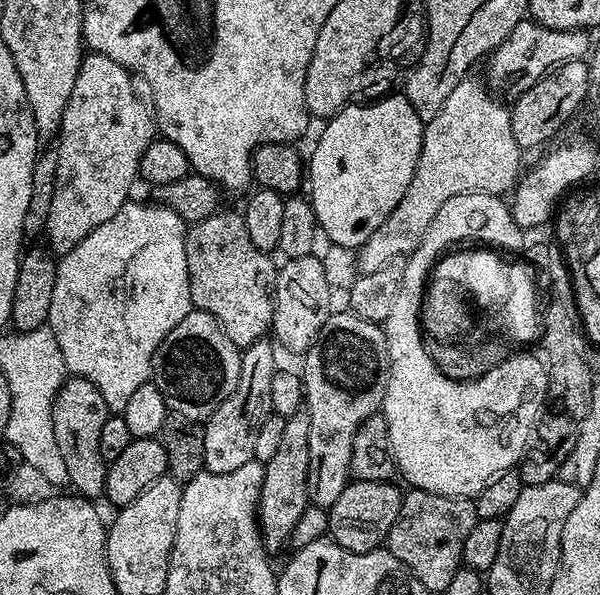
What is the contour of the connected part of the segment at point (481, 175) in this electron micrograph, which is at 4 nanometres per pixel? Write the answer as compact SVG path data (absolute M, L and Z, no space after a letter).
M467 75L463 81L456 83L452 95L444 99L444 107L440 107L440 115L436 119L425 122L422 131L422 150L416 163L416 175L412 175L412 183L408 183L408 191L404 191L404 199L396 203L396 211L368 235L368 239L357 252L357 272L359 274L380 271L384 263L392 263L392 259L407 258L416 247L420 247L420 239L424 239L424 231L428 231L432 219L436 219L436 211L453 199L456 195L492 195L502 197L513 190L523 168L523 150L516 143L516 135L512 135L512 119L509 108L488 88L485 80L477 81L474 75Z

